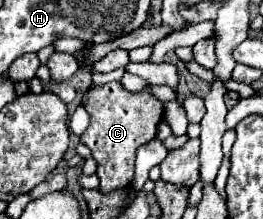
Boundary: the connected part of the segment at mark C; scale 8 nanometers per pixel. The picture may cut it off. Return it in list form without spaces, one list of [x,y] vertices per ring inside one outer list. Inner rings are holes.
[[[119,82],[93,86],[83,96],[83,108],[91,116],[91,124],[81,136],[81,142],[91,150],[97,162],[97,176],[101,180],[99,192],[109,194],[117,188],[129,188],[135,176],[137,148],[157,136],[157,126],[163,120],[163,102],[143,90],[139,94],[127,92]]]

